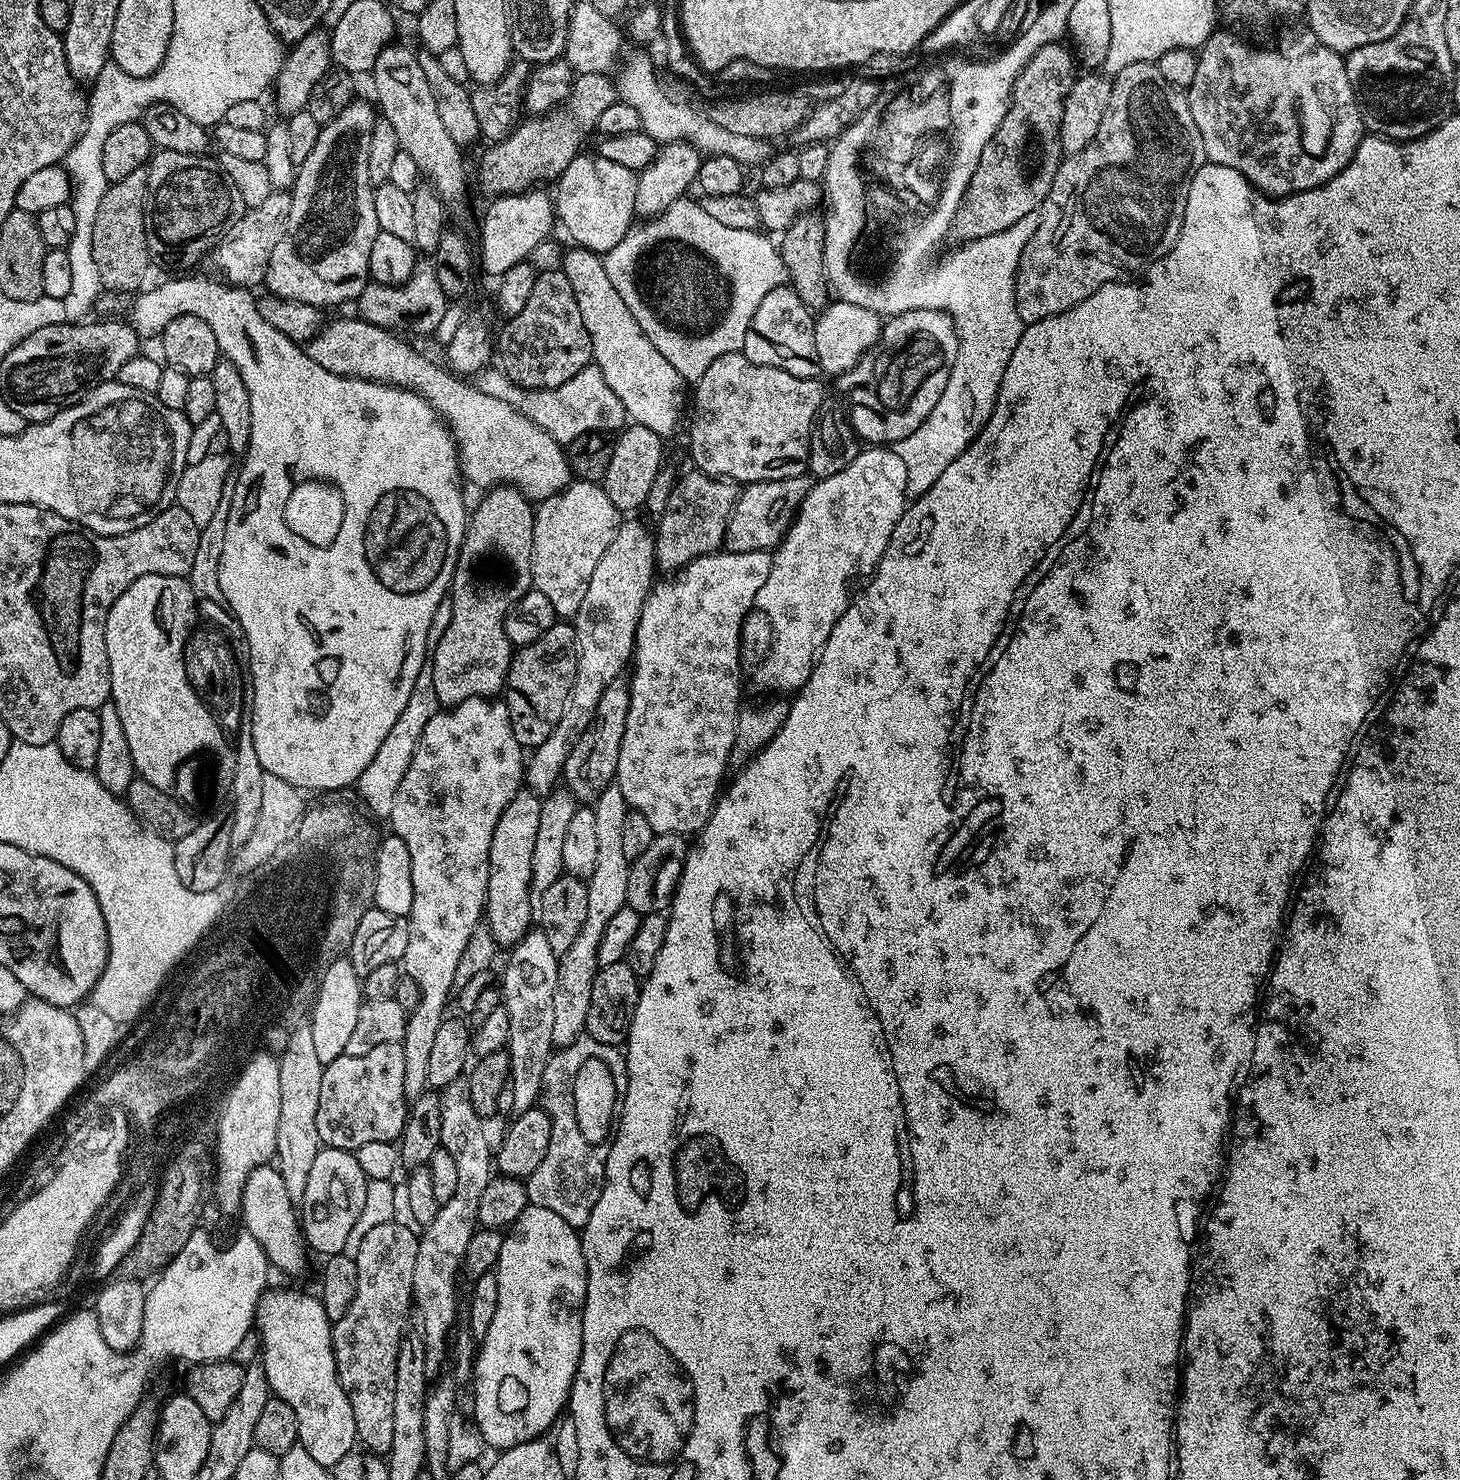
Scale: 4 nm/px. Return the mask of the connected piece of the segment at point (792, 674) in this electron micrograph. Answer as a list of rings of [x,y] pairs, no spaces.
[[[868,446],[865,447],[854,458],[854,462],[850,462],[850,466],[846,466],[842,470],[838,470],[838,474],[830,474],[823,478],[817,479],[809,493],[806,494],[805,500],[801,502],[800,507],[795,512],[795,520],[789,526],[788,532],[784,536],[784,540],[772,552],[772,565],[770,566],[770,575],[767,576],[766,582],[762,582],[762,590],[758,590],[756,595],[755,607],[761,608],[768,615],[768,624],[772,627],[772,649],[768,652],[768,657],[764,660],[764,676],[768,679],[768,684],[772,688],[777,688],[777,693],[795,694],[800,691],[800,687],[808,681],[810,674],[816,665],[816,657],[820,655],[820,651],[824,648],[824,643],[830,638],[830,630],[834,630],[834,626],[838,622],[838,618],[842,618],[842,614],[848,609],[850,603],[850,595],[848,596],[848,579],[855,572],[871,573],[875,569],[876,564],[882,558],[882,554],[886,550],[886,546],[890,542],[890,534],[894,534],[894,526],[902,518],[906,507],[906,465],[902,463],[902,458],[898,458],[895,450],[888,446]]]

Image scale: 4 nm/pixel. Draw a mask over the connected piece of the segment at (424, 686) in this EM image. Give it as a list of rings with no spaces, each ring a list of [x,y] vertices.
[[[425,666],[418,674],[418,682],[414,682],[414,690],[410,690],[410,699],[406,702],[402,714],[398,714],[398,722],[390,729],[390,734],[378,746],[378,754],[362,770],[358,781],[358,796],[363,807],[373,817],[391,817],[394,806],[394,794],[398,794],[398,786],[402,786],[402,778],[414,758],[414,750],[418,750],[418,742],[422,738],[422,730],[426,730],[426,722],[434,718],[436,712],[441,711],[442,705],[438,702],[438,694],[434,694],[434,670]]]

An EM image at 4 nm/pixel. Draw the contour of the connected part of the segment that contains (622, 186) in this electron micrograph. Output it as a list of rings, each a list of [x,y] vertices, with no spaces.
[[[581,154],[576,156],[574,162],[567,166],[556,182],[557,192],[554,192],[554,203],[557,217],[563,222],[574,244],[599,254],[606,254],[618,244],[632,227],[636,215],[634,210],[635,195],[638,190],[637,178],[639,173],[602,158],[599,154]]]

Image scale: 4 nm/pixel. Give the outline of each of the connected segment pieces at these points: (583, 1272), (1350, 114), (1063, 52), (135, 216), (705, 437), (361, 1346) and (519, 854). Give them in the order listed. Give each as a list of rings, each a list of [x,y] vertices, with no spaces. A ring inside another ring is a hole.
[[[530,1206],[518,1214],[518,1218],[507,1229],[502,1246],[500,1260],[494,1269],[498,1282],[498,1310],[494,1310],[494,1322],[490,1322],[490,1330],[486,1330],[486,1338],[479,1341],[478,1351],[474,1359],[474,1375],[476,1374],[476,1394],[471,1399],[471,1413],[475,1413],[474,1423],[489,1449],[503,1450],[513,1448],[519,1444],[526,1444],[540,1438],[540,1435],[548,1427],[555,1425],[561,1419],[565,1411],[568,1398],[572,1390],[572,1383],[576,1381],[576,1371],[580,1365],[582,1354],[582,1318],[584,1317],[584,1303],[586,1302],[586,1286],[588,1285],[588,1271],[586,1270],[586,1258],[582,1254],[580,1245],[581,1233],[572,1228],[554,1210]]]
[[[1217,30],[1212,37],[1199,49],[1197,55],[1197,70],[1194,80],[1186,89],[1190,102],[1190,114],[1194,117],[1194,126],[1198,126],[1198,134],[1202,134],[1202,146],[1207,163],[1218,166],[1230,166],[1230,170],[1238,170],[1238,174],[1245,176],[1259,192],[1273,198],[1292,196],[1295,192],[1305,192],[1311,188],[1322,186],[1330,182],[1354,158],[1360,141],[1366,135],[1366,129],[1360,117],[1360,107],[1356,101],[1354,90],[1350,86],[1350,78],[1346,74],[1344,56],[1339,52],[1330,50],[1330,46],[1322,46],[1311,30],[1303,30],[1293,40],[1285,42],[1281,48],[1255,48],[1244,40],[1239,40],[1232,32]]]
[[[1063,43],[1043,44],[1033,56],[1026,62],[1026,66],[1018,74],[1018,78],[1013,84],[1012,93],[1009,98],[1009,108],[1002,118],[1002,126],[998,126],[998,130],[994,130],[994,138],[990,138],[990,142],[986,142],[986,146],[980,152],[980,161],[974,170],[976,180],[988,180],[988,200],[984,200],[984,204],[988,204],[988,208],[961,208],[958,206],[957,212],[968,212],[968,216],[972,216],[972,232],[980,232],[980,228],[984,228],[984,232],[988,235],[995,232],[1006,230],[1010,226],[1014,226],[1014,222],[1018,222],[1018,218],[1026,218],[1033,215],[1044,203],[1046,194],[1050,194],[1050,186],[1054,182],[1054,174],[1056,173],[1056,165],[1058,163],[1058,153],[1060,152],[1060,123],[1064,117],[1064,103],[1066,102],[1066,94],[1070,94],[1070,86],[1076,81],[1078,75],[1078,64],[1074,59],[1073,53],[1067,47],[1063,48]]]
[[[147,167],[133,170],[121,180],[111,181],[106,194],[102,194],[102,202],[98,205],[98,218],[94,218],[94,263],[98,265],[101,285],[107,291],[109,288],[112,292],[135,293],[148,272],[150,253],[144,221],[144,204],[147,201]]]
[[[743,351],[714,358],[706,374],[695,382],[696,397],[690,400],[692,425],[686,431],[695,471],[744,486],[805,475],[810,437],[824,400],[820,382],[750,362]]]
[[[395,1219],[387,1220],[382,1226],[374,1226],[374,1230],[359,1237],[360,1245],[354,1250],[358,1270],[357,1293],[354,1294],[345,1316],[332,1326],[336,1379],[340,1381],[342,1390],[346,1390],[346,1398],[350,1398],[350,1410],[354,1410],[356,1439],[361,1445],[365,1444],[367,1451],[372,1454],[387,1454],[390,1441],[394,1438],[394,1372],[400,1340],[406,1335],[404,1323],[408,1320],[408,1312],[410,1316],[414,1308],[412,1283],[420,1237],[415,1227],[407,1228],[404,1224],[396,1223]]]
[[[521,790],[504,807],[502,818],[490,838],[488,859],[487,898],[485,919],[487,927],[499,947],[512,948],[529,932],[534,920],[532,863],[534,862],[534,838],[538,838],[538,818],[541,797],[535,792]]]

